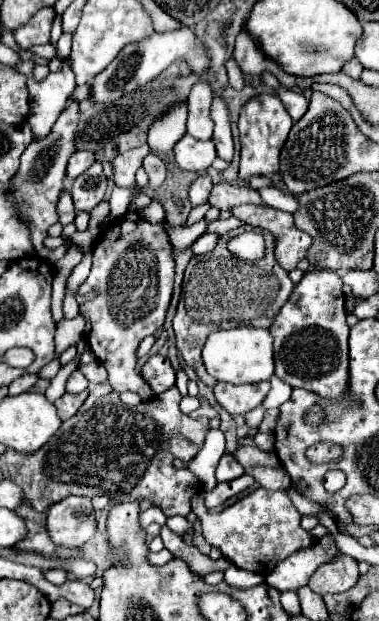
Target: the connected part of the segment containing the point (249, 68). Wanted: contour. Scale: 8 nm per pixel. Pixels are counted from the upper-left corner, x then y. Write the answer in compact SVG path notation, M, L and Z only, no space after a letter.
M243 26L243 30L239 32L237 44L235 44L235 54L233 58L237 60L239 68L247 74L263 74L265 70L269 70L273 76L279 78L279 82L287 88L295 88L295 80L297 76L289 76L287 72L283 72L275 62L267 62L265 54L261 52L261 48L257 46L257 42L253 40L253 36L249 34L249 30Z

